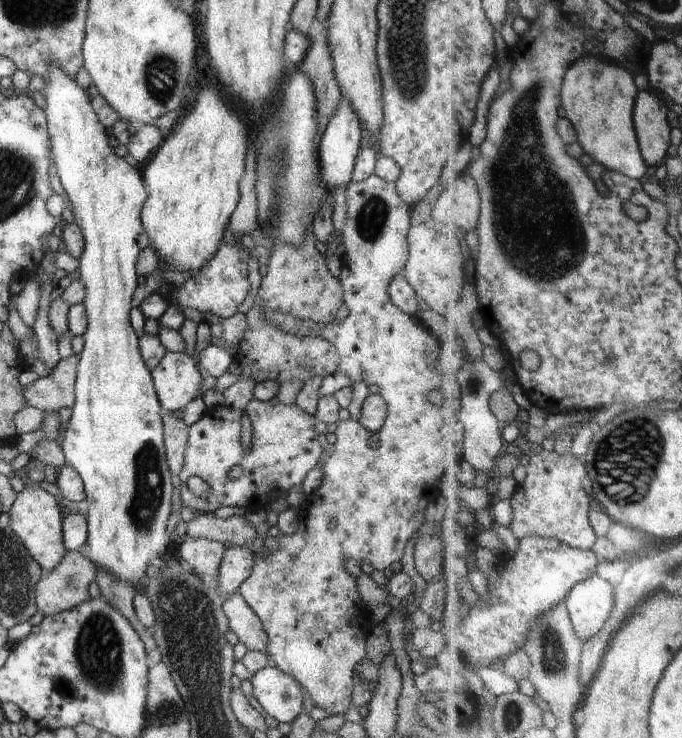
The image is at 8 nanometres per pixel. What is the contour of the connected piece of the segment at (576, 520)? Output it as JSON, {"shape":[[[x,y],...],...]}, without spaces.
{"shape":[[[542,450],[526,459],[526,476],[512,495],[514,522],[509,526],[518,541],[526,537],[557,539],[572,544],[574,548],[592,550],[598,542],[592,528],[590,502],[592,494],[586,493],[581,483],[588,479],[586,462],[573,453],[557,454]]]}

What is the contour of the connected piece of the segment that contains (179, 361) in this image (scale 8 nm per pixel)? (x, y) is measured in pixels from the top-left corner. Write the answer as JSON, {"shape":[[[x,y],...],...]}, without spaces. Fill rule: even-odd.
{"shape":[[[166,351],[160,364],[151,370],[151,377],[155,386],[157,399],[164,411],[171,413],[184,410],[203,390],[203,378],[199,371],[196,359],[186,352],[173,353]]]}

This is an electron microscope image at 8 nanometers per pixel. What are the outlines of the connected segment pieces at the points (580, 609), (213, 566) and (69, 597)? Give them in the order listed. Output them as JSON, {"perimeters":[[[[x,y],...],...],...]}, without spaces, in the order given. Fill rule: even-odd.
{"perimeters":[[[[594,573],[579,582],[567,596],[571,617],[585,642],[602,632],[616,608],[616,588]]],[[[189,537],[180,544],[179,556],[200,578],[214,578],[225,550],[222,543]]],[[[67,551],[60,564],[49,573],[44,573],[36,585],[37,610],[47,617],[71,611],[90,599],[88,586],[95,581],[97,568],[80,551]]]]}

